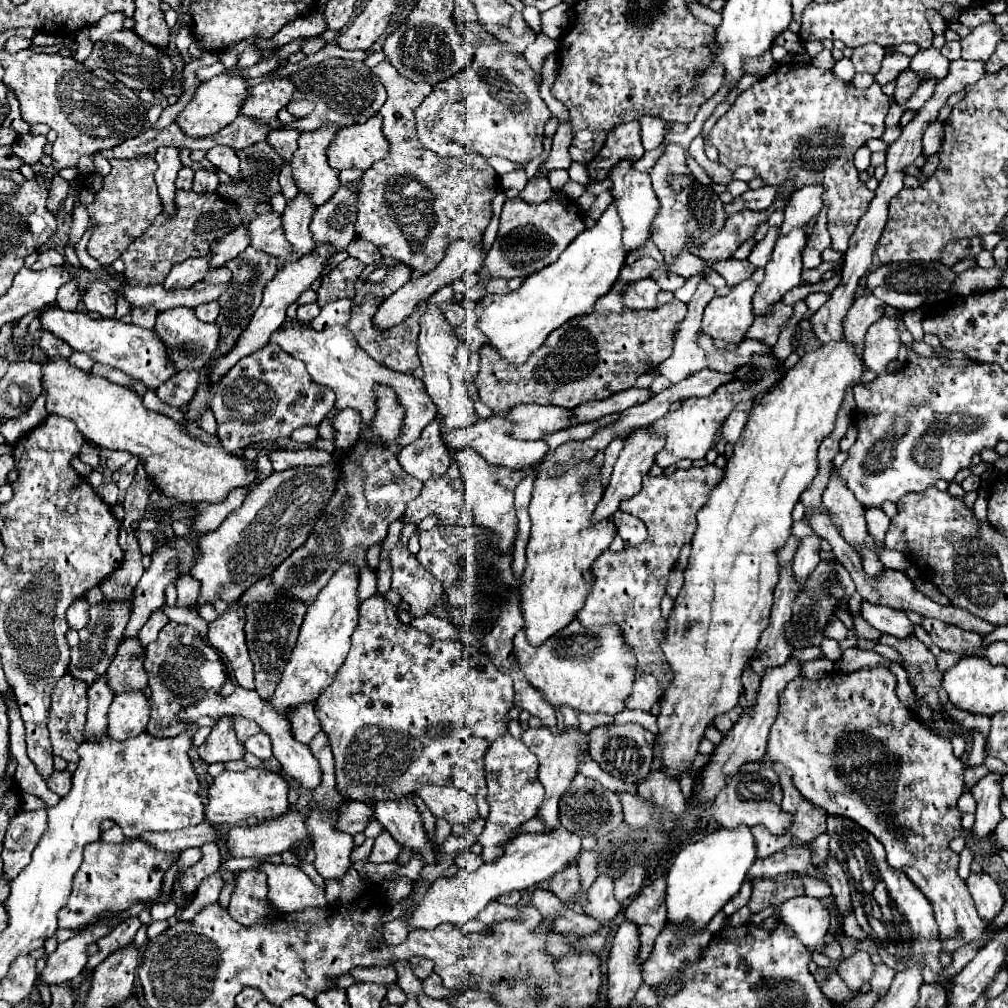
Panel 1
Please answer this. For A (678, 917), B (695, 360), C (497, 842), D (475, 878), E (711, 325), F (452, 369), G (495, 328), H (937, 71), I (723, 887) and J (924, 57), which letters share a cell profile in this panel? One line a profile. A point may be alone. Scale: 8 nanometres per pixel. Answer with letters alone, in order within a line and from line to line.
A I
B
C
D
E
F
G
H J

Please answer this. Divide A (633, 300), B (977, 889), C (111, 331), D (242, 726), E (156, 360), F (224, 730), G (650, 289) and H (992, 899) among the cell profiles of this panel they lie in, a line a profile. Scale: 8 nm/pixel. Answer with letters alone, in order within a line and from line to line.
A G
B H
C E
D
F

